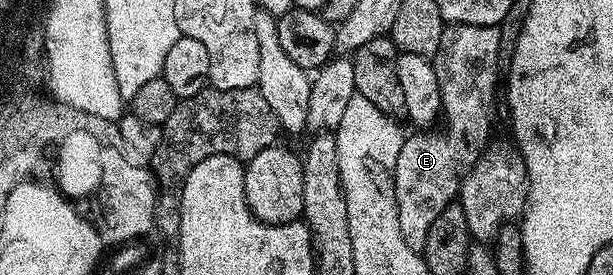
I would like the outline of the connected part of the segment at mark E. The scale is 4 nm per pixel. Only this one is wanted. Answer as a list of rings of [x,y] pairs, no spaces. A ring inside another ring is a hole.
[[[447,24],[440,39],[438,52],[434,54],[434,70],[440,87],[440,110],[442,129],[433,131],[414,131],[403,140],[400,155],[396,159],[394,172],[394,190],[398,196],[398,214],[400,231],[404,231],[404,243],[419,251],[428,239],[428,227],[444,207],[455,204],[458,190],[462,187],[462,178],[467,169],[478,162],[487,148],[490,137],[490,124],[494,121],[494,88],[498,85],[498,56],[500,55],[500,28],[497,25],[452,25]]]

